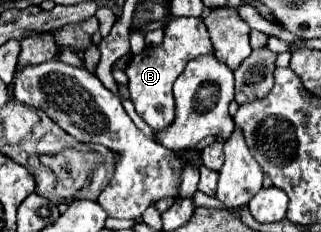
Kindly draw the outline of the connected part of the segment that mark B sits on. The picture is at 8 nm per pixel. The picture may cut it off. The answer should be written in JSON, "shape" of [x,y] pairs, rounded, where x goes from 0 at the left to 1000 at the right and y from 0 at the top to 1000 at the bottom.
{"shape":[[[548,73],[511,108],[511,177],[486,203],[455,203],[442,228],[417,237],[393,280],[405,435],[424,487],[461,530],[486,573],[523,556],[542,530],[542,409],[536,358],[573,306],[579,272],[617,237],[654,228],[660,185],[629,82],[617,73]]]}

